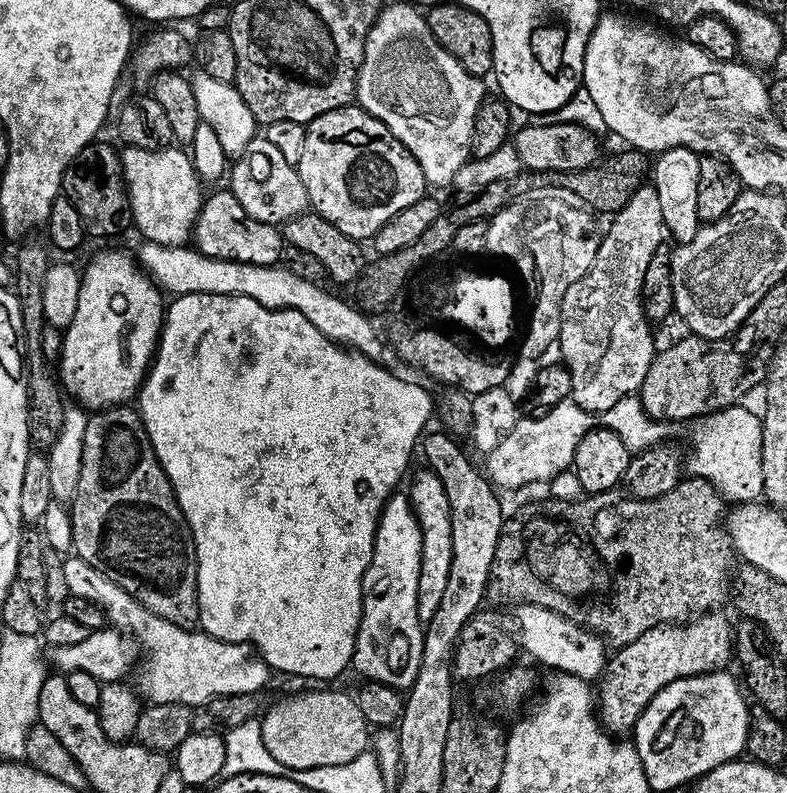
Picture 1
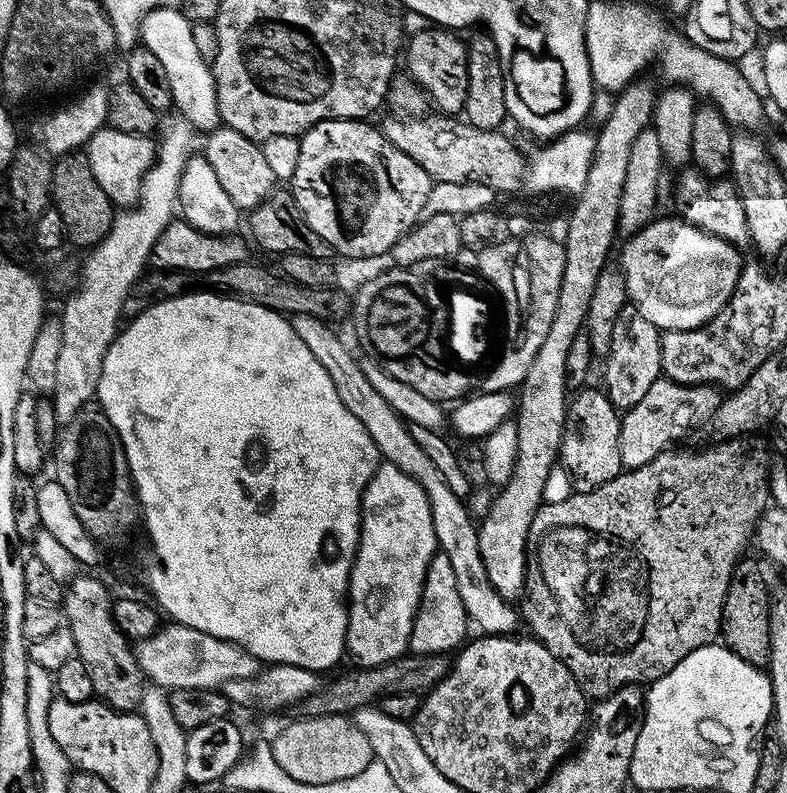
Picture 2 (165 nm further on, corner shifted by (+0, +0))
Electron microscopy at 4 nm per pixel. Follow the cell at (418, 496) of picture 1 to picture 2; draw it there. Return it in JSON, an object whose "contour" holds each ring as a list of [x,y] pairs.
{"contour":[[[437,551],[426,570],[424,589],[412,623],[408,647],[417,656],[448,654],[448,651],[451,653],[459,649],[469,639],[468,628],[470,617],[462,602],[462,594],[458,594],[458,577],[454,574],[454,566],[450,566],[450,558],[446,558],[444,552]]]}

